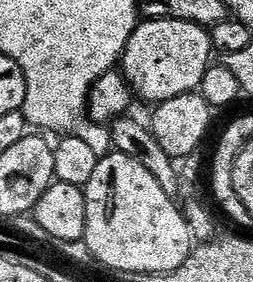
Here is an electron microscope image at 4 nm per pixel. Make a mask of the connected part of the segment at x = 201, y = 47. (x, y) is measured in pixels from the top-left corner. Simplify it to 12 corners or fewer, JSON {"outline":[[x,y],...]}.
{"outline":[[144,19],[121,59],[150,104],[194,93],[212,65],[210,31]]}

